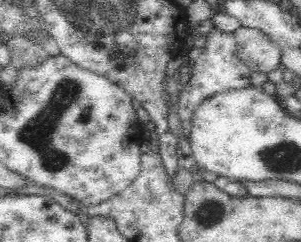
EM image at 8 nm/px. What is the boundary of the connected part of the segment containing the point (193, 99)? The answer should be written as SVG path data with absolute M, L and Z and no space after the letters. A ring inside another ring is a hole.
M212 29L207 35L205 46L201 55L195 59L191 65L191 77L187 86L181 87L178 100L178 116L181 121L183 136L188 140L191 116L197 104L214 93L219 93L228 89L237 89L251 85L251 69L245 65L236 52L236 41L233 33L223 33Z

